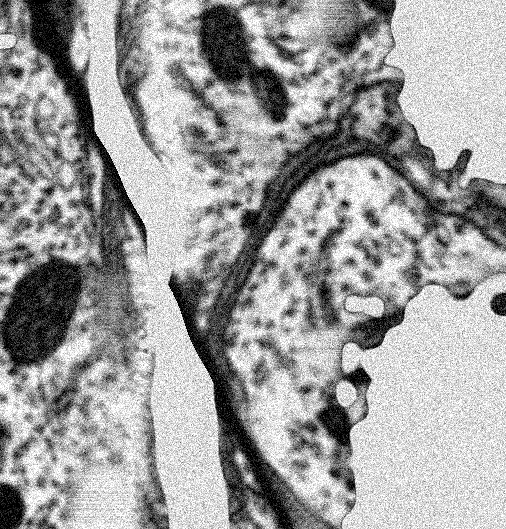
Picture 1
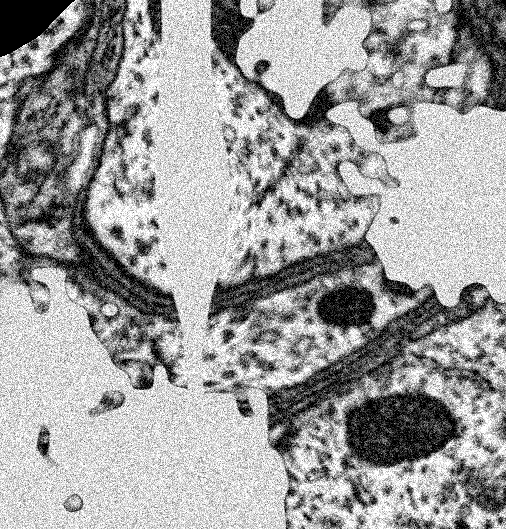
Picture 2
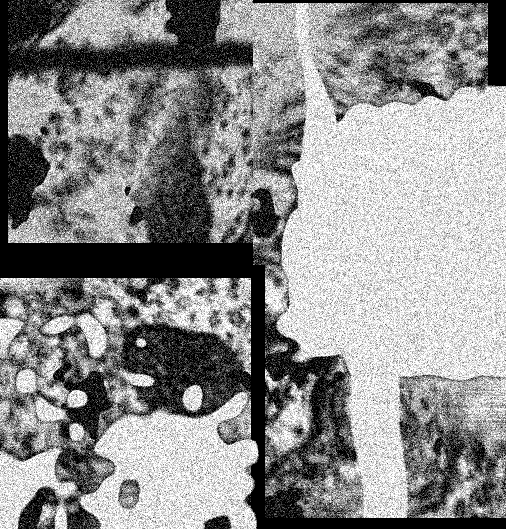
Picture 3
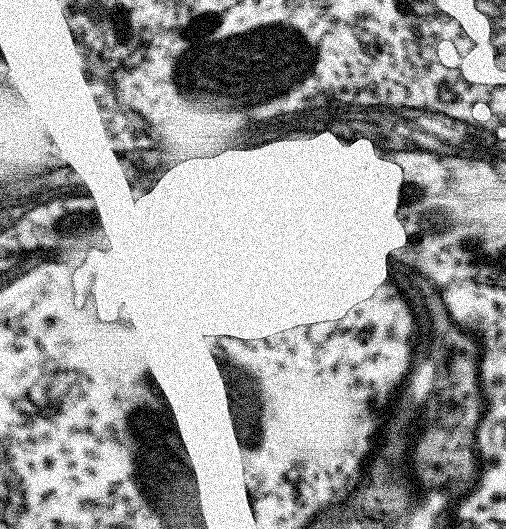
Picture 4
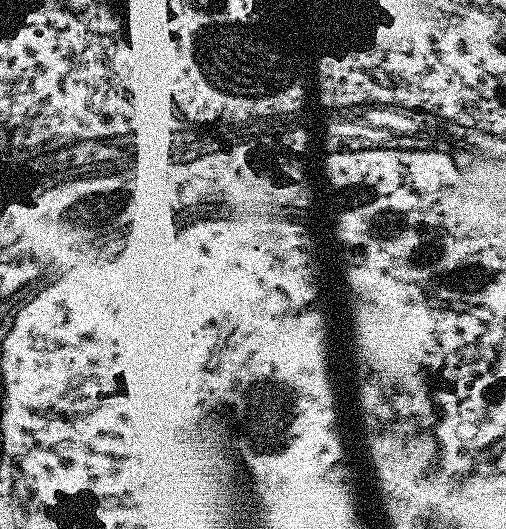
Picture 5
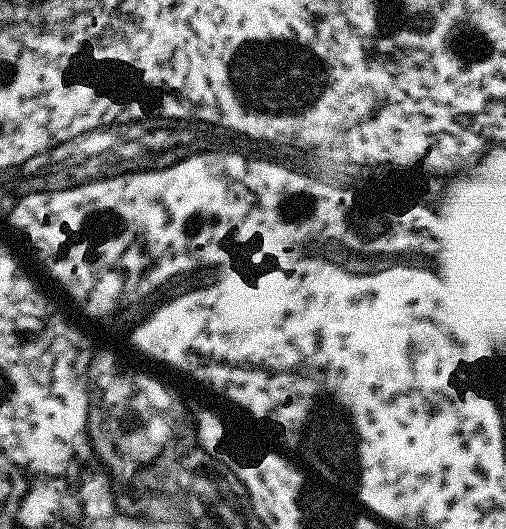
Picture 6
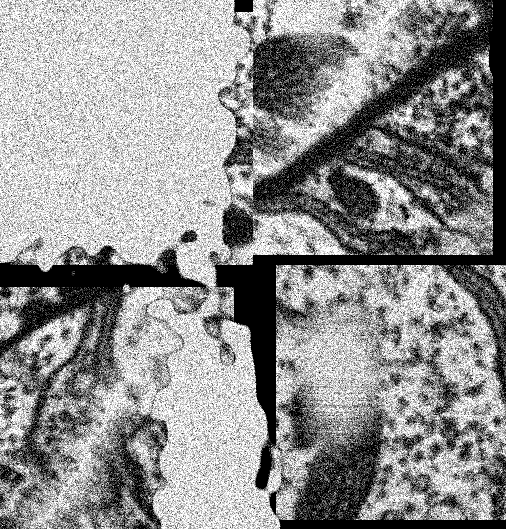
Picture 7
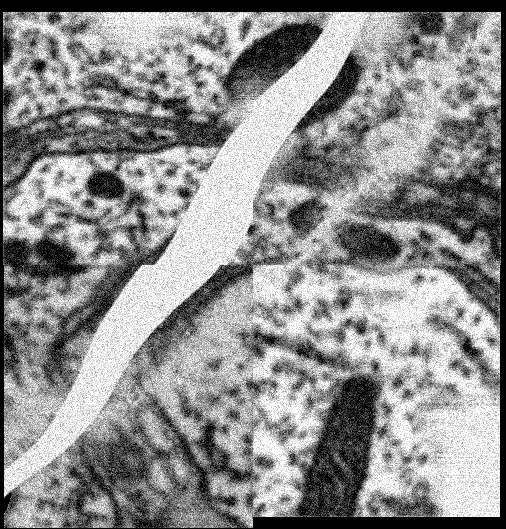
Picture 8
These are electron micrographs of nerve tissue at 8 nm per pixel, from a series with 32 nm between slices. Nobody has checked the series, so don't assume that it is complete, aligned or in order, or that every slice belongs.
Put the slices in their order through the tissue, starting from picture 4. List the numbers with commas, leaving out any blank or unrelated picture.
4, 5, 7, 3, 6, 8, 2, 1

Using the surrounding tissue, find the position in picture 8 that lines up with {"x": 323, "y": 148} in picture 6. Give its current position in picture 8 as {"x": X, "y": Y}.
{"x": 335, "y": 153}

